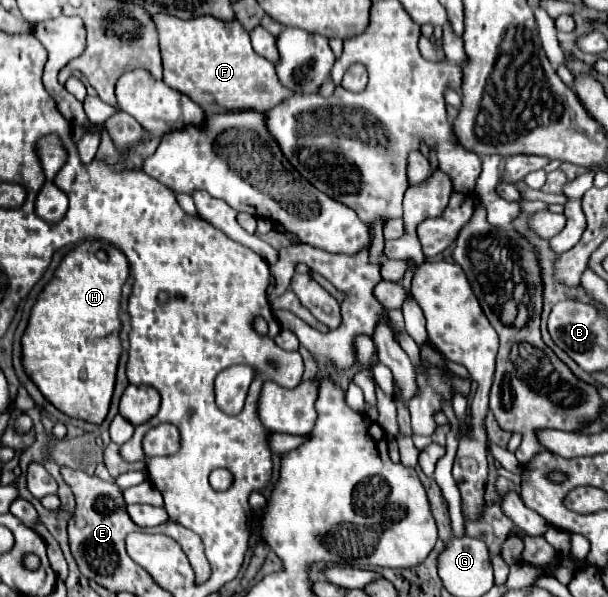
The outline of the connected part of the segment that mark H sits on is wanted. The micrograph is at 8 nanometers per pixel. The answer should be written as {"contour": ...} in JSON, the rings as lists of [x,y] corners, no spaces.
{"contour":[[[85,241],[69,251],[59,267],[55,269],[53,279],[39,293],[27,329],[21,337],[21,363],[29,379],[37,385],[43,397],[55,405],[61,413],[99,425],[109,411],[117,363],[121,355],[121,321],[119,321],[119,297],[121,287],[129,275],[127,257],[113,245],[101,241]]]}

